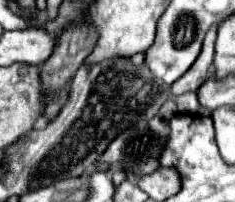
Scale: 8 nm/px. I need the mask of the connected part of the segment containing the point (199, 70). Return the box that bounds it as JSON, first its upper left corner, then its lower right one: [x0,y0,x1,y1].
[171,24,217,96]

